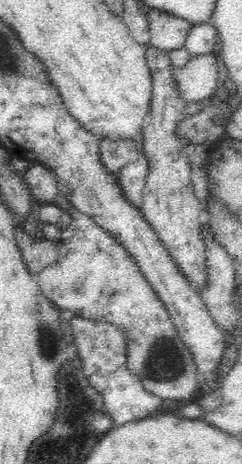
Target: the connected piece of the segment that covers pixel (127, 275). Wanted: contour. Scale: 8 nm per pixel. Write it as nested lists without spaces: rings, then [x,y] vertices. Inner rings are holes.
[[[58,193],[52,203],[68,212],[72,216],[72,223],[66,229],[61,230],[59,236],[62,239],[62,245],[55,244],[58,261],[54,265],[45,267],[39,273],[38,282],[42,293],[48,300],[52,300],[54,304],[62,307],[63,310],[72,312],[73,315],[120,325],[120,328],[126,332],[126,338],[128,338],[128,370],[139,378],[146,391],[153,393],[163,401],[166,401],[166,399],[178,401],[178,399],[191,398],[201,390],[197,375],[198,369],[193,355],[186,347],[186,344],[182,342],[165,306],[140,271],[134,258],[115,237],[112,237],[91,217],[78,211],[67,200],[66,196]]]

